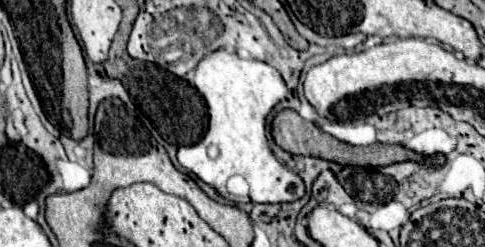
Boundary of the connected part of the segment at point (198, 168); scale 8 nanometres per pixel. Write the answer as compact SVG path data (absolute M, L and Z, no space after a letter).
M217 50L207 54L195 72L193 88L203 96L207 106L207 130L197 144L177 148L181 166L199 180L213 186L225 200L281 204L305 196L305 184L299 174L289 170L273 150L265 134L269 112L287 96L281 74L261 60L243 60L235 52Z

